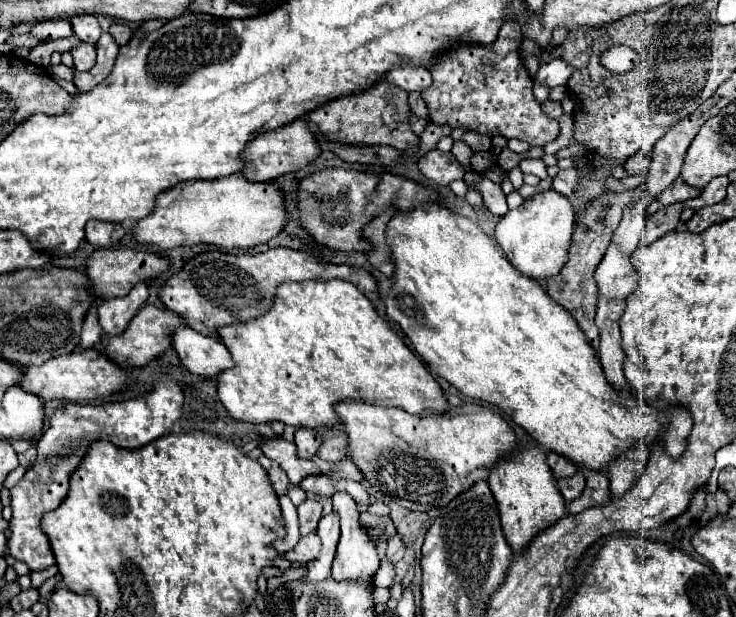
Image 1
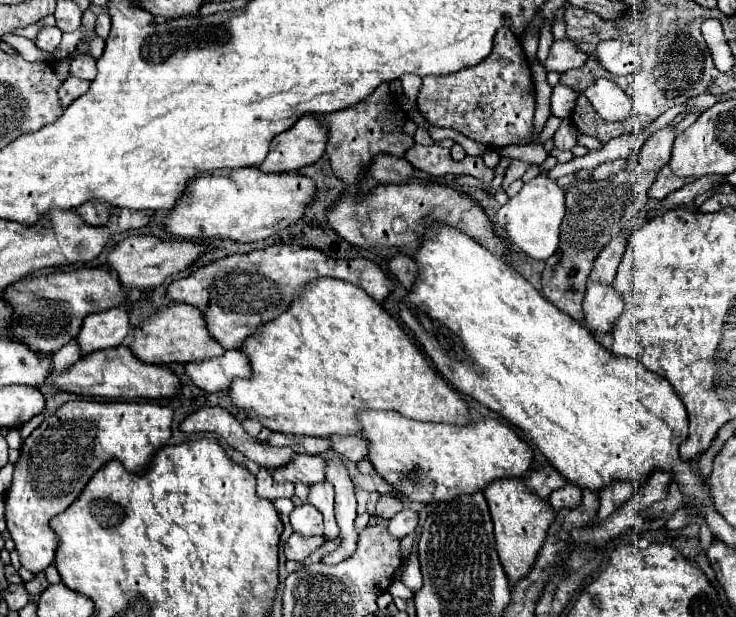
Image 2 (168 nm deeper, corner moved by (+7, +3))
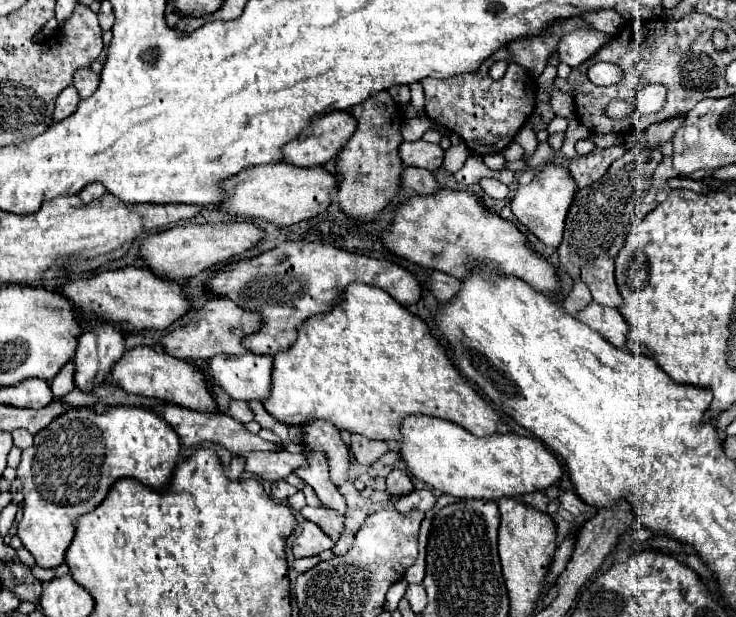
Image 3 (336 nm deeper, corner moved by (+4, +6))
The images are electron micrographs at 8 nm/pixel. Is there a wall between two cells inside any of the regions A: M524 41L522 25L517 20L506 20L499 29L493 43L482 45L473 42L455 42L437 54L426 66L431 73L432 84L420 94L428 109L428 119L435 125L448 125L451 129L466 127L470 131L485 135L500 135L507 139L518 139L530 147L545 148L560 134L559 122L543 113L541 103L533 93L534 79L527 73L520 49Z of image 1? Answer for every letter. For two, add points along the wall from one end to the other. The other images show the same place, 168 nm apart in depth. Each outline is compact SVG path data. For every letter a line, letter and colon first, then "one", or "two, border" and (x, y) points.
A: one

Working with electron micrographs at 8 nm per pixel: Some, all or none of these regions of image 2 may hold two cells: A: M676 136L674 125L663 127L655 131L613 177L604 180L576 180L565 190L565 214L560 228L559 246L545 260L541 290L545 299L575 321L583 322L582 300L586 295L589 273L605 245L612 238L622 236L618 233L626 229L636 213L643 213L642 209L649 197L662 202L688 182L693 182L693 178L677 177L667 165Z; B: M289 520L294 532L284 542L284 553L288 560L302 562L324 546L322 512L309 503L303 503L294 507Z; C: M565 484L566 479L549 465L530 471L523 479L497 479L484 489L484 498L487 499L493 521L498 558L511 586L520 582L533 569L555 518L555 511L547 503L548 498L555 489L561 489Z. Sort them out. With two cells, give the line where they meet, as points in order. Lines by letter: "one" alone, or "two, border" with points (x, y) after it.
A: two, border (666, 165), (657, 173), (651, 183), (648, 190), (649, 196)
B: two, border (294, 532), (308, 535), (322, 536)
C: two, border (523, 479), (523, 483), (533, 493), (546, 501)

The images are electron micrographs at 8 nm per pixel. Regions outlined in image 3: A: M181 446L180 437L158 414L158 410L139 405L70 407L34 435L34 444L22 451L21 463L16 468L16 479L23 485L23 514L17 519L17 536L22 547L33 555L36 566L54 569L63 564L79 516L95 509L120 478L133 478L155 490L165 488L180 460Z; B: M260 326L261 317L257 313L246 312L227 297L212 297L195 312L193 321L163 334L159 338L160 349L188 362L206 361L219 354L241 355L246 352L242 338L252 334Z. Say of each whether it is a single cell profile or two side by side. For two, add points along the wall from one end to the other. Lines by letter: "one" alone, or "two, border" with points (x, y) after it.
A: one
B: one

